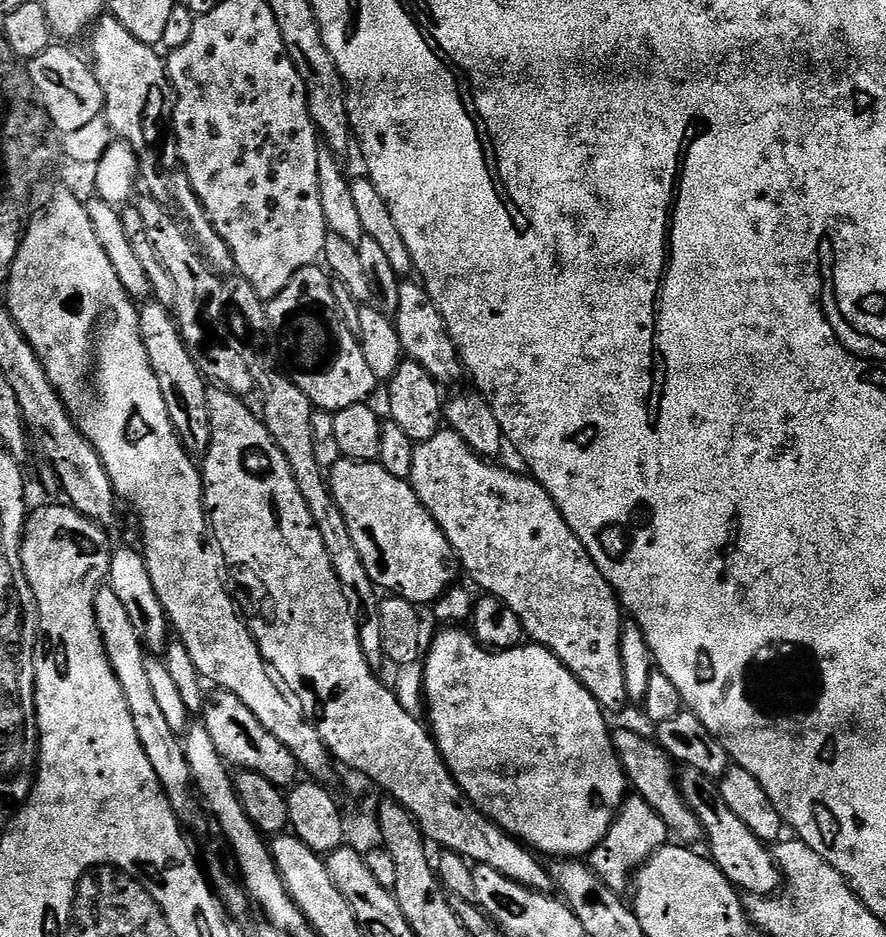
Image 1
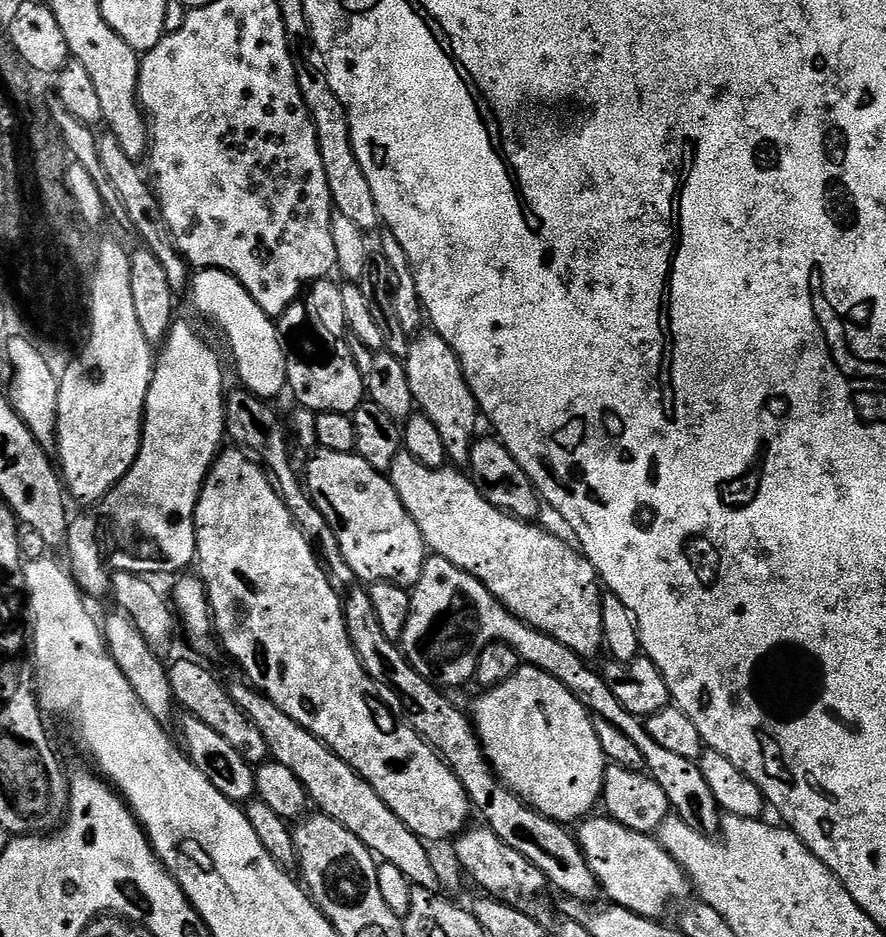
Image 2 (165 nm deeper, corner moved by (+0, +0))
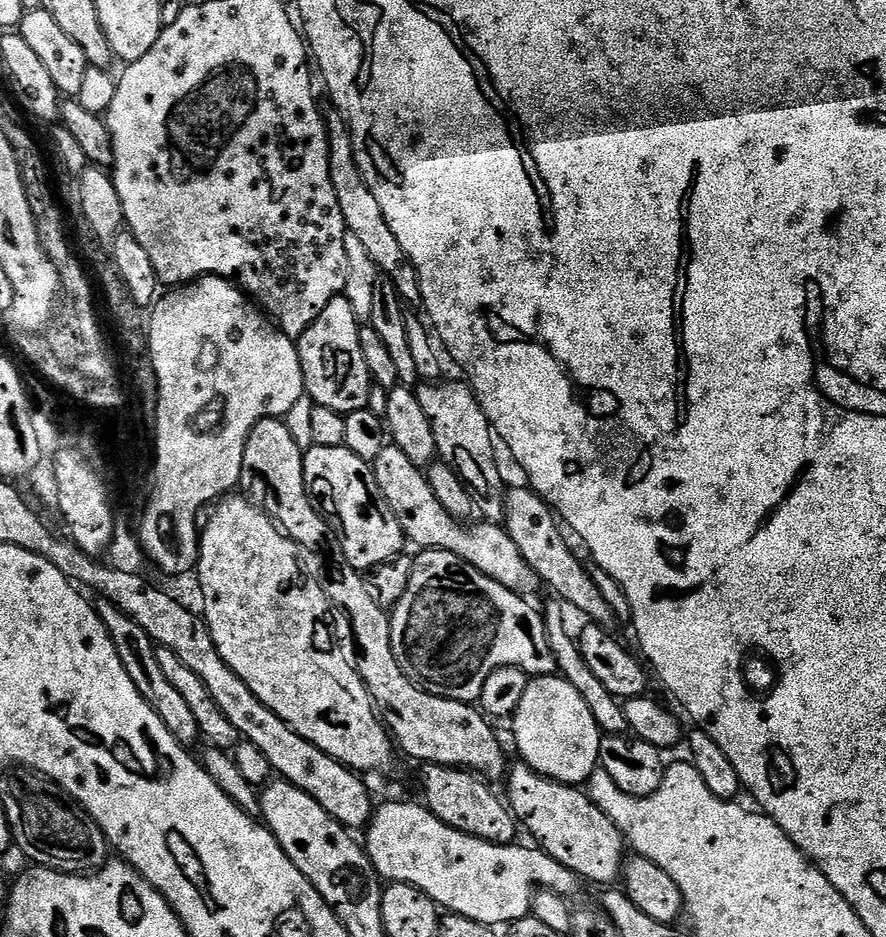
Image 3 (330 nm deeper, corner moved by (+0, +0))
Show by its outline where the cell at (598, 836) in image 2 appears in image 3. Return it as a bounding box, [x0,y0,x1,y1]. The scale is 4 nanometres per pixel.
[506,762,626,884]

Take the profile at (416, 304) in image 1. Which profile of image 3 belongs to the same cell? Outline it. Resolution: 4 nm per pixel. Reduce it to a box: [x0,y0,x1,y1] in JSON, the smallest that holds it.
[415,382,506,521]

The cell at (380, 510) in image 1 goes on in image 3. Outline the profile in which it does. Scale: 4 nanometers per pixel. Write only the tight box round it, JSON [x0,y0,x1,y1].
[304,447,406,574]

